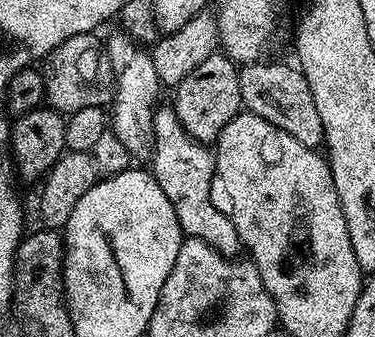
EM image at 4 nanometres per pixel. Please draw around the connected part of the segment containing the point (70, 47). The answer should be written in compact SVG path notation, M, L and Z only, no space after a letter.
M99 34L75 35L62 45L58 45L46 60L48 68L43 68L44 97L47 106L65 116L87 107L107 108L114 94L112 66L107 46L99 39Z

